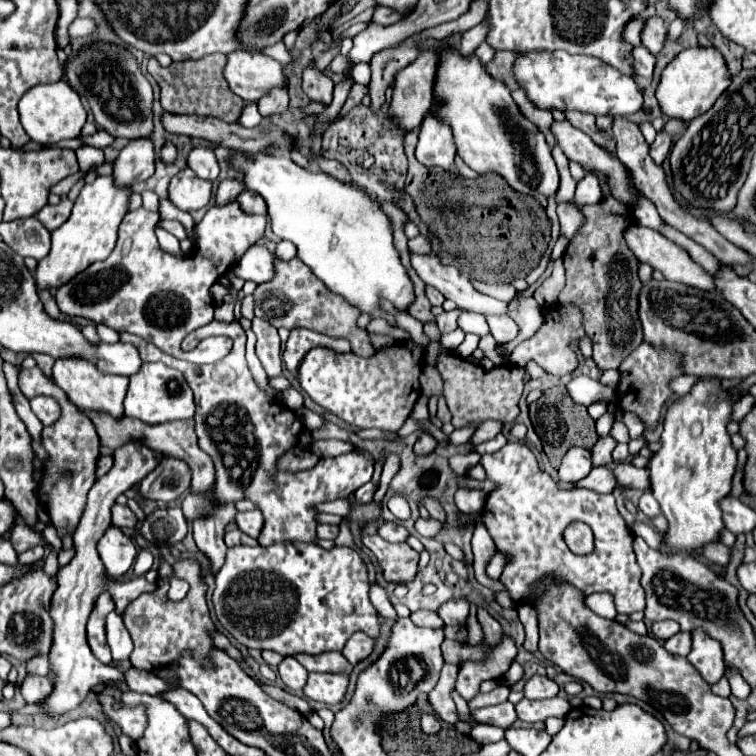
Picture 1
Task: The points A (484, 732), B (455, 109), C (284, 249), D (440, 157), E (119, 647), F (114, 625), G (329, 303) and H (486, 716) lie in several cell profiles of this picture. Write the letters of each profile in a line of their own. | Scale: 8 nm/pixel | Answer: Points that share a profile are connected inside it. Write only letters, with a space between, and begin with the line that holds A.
A
B
C
D
E F
G
H

